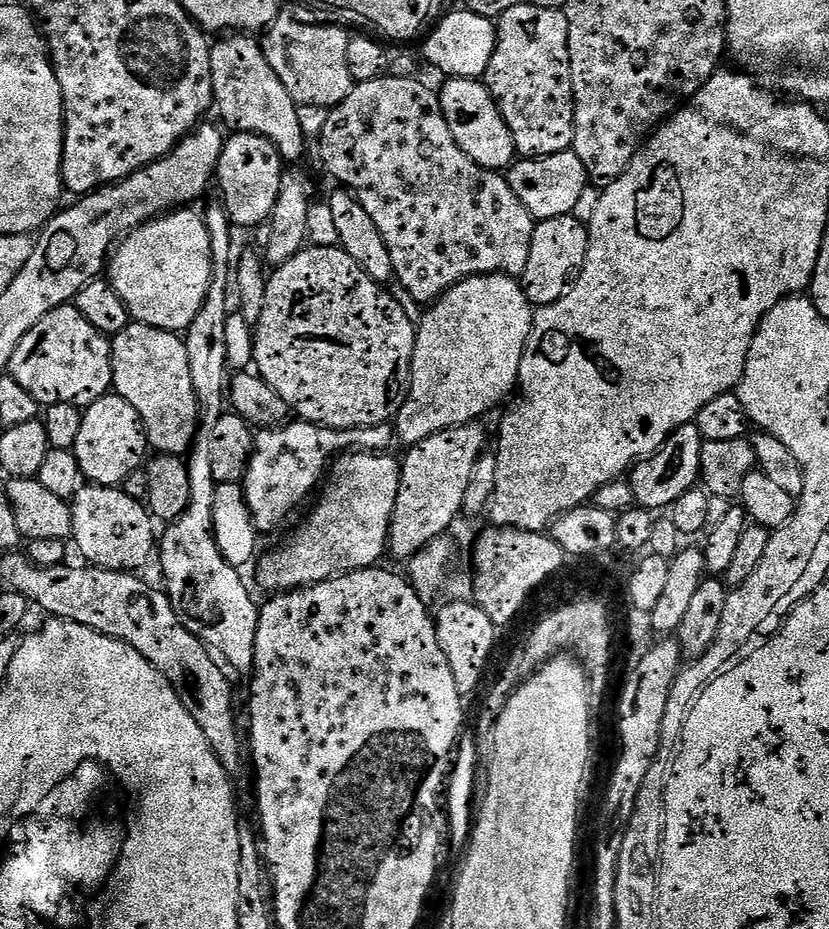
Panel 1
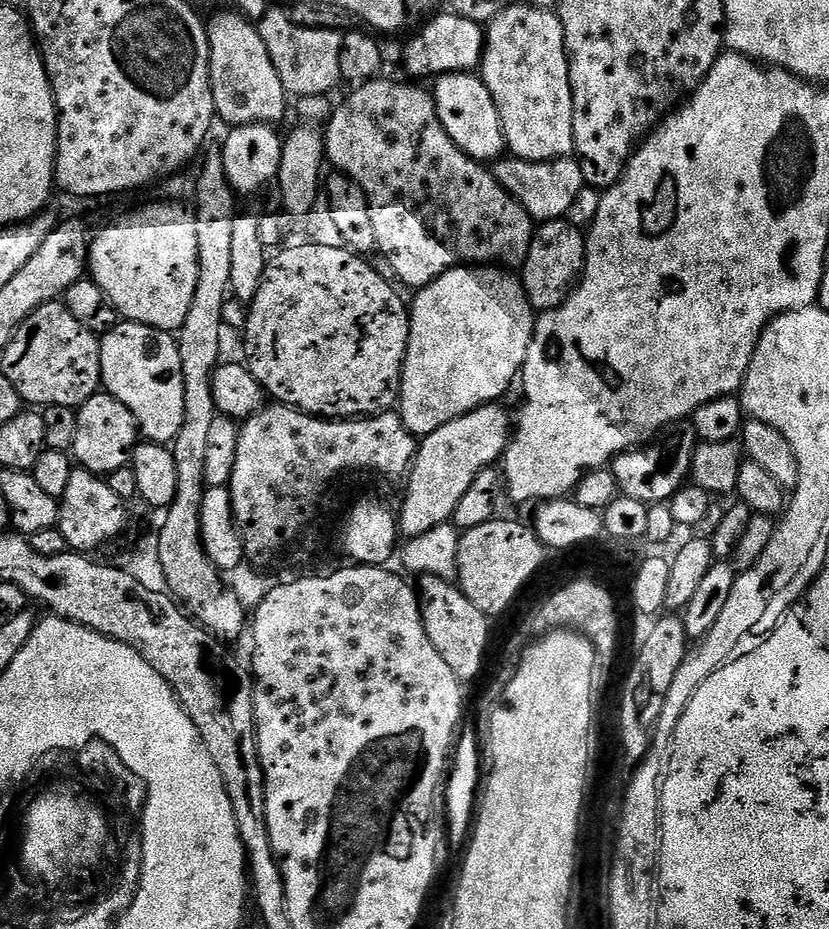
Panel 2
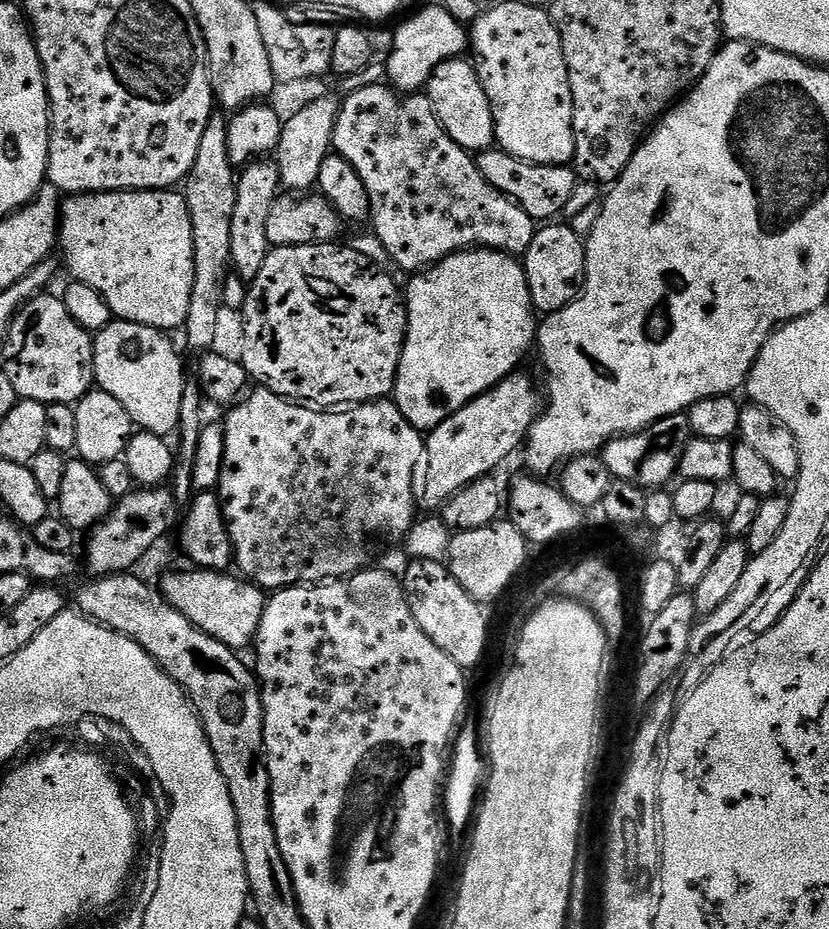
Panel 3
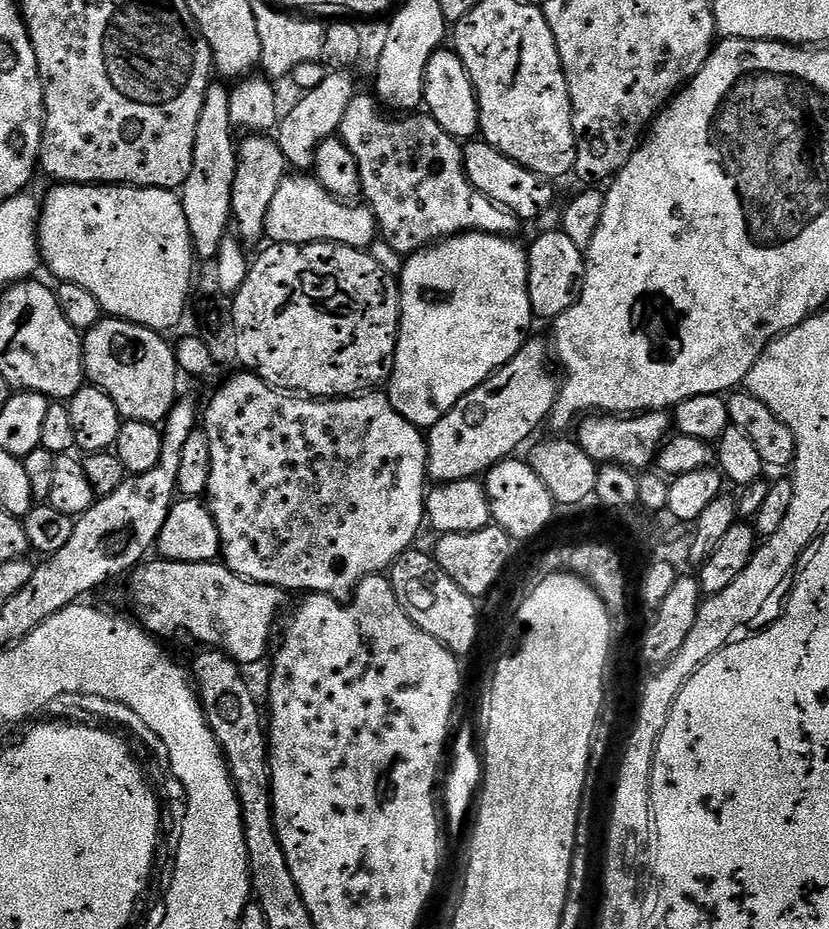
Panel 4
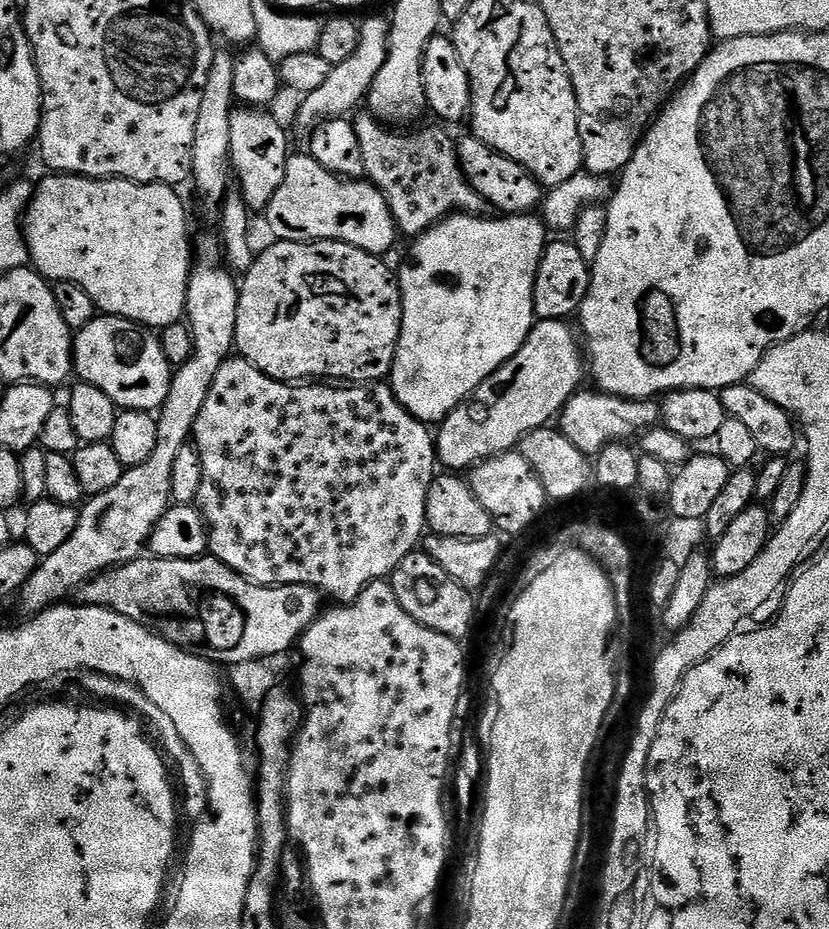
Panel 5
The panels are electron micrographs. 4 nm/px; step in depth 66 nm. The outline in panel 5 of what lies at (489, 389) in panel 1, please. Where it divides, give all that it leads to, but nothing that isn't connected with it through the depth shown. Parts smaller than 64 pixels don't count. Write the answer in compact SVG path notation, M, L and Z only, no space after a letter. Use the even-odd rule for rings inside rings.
M453 214L438 221L433 228L426 230L411 241L412 249L409 250L404 265L398 268L400 297L404 303L404 309L402 310L402 326L396 347L396 357L390 373L390 387L392 393L396 395L398 403L411 416L429 426L436 426L443 422L467 396L472 394L474 389L482 386L482 382L486 382L486 378L490 378L490 374L494 374L506 361L514 358L514 354L518 354L518 350L522 350L522 346L536 320L534 282L538 274L538 266L544 257L544 250L550 243L549 229L543 219L536 214L525 214L523 216L496 214L493 217L491 220L488 214Z

